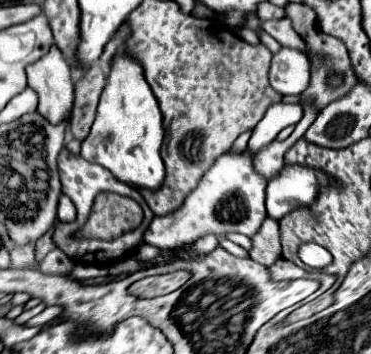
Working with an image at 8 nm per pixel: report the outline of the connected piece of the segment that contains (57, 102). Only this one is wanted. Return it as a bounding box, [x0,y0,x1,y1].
[26,45,74,123]

